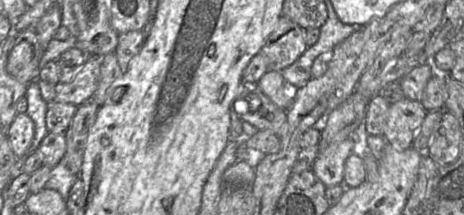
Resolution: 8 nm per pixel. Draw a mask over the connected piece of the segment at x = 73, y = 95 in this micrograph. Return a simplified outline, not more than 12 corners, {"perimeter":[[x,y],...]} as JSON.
{"perimeter":[[88,57],[54,102],[80,106],[99,85],[100,57]]}

